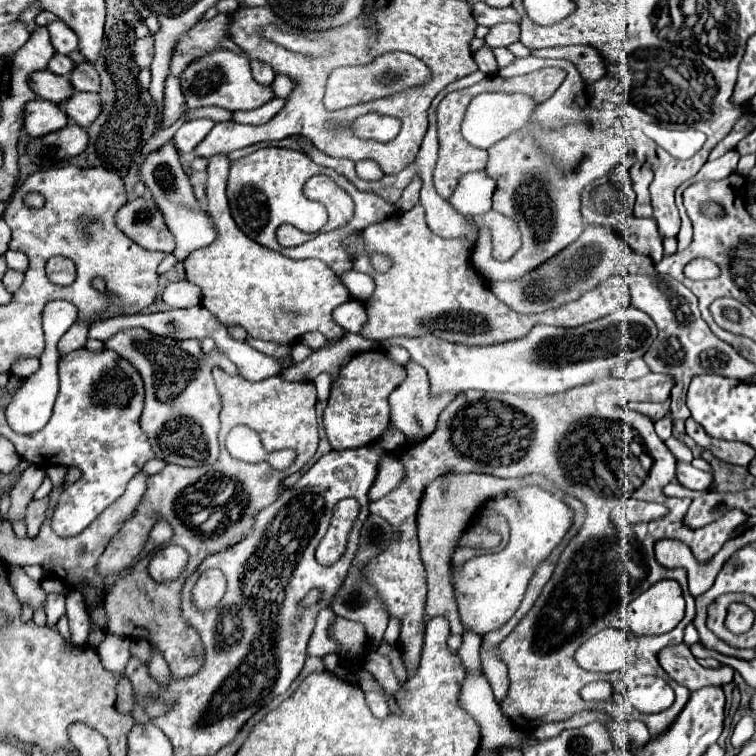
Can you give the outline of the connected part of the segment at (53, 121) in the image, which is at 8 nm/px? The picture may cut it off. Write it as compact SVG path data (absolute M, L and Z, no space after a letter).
M33 100L25 104L23 112L23 130L35 138L43 136L45 132L55 132L69 122L67 114L53 102L47 100Z

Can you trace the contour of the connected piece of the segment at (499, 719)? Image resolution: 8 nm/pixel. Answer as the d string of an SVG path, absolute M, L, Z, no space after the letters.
M469 672L465 676L459 692L459 706L479 722L483 748L521 746L523 732L515 730L503 716L483 672Z

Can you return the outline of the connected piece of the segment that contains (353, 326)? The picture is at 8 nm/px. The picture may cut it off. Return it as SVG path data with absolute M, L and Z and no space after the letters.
M349 300L347 304L341 304L341 306L335 308L333 318L335 318L335 322L337 322L339 326L343 326L347 332L361 334L361 328L363 328L365 322L367 322L367 312L365 312L363 302L359 302L359 300Z

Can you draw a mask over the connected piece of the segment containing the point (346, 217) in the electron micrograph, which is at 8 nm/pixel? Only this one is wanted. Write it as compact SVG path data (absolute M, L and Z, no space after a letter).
M313 176L305 182L303 192L309 200L321 202L329 212L329 222L321 232L331 232L345 226L353 218L353 200L327 176Z

